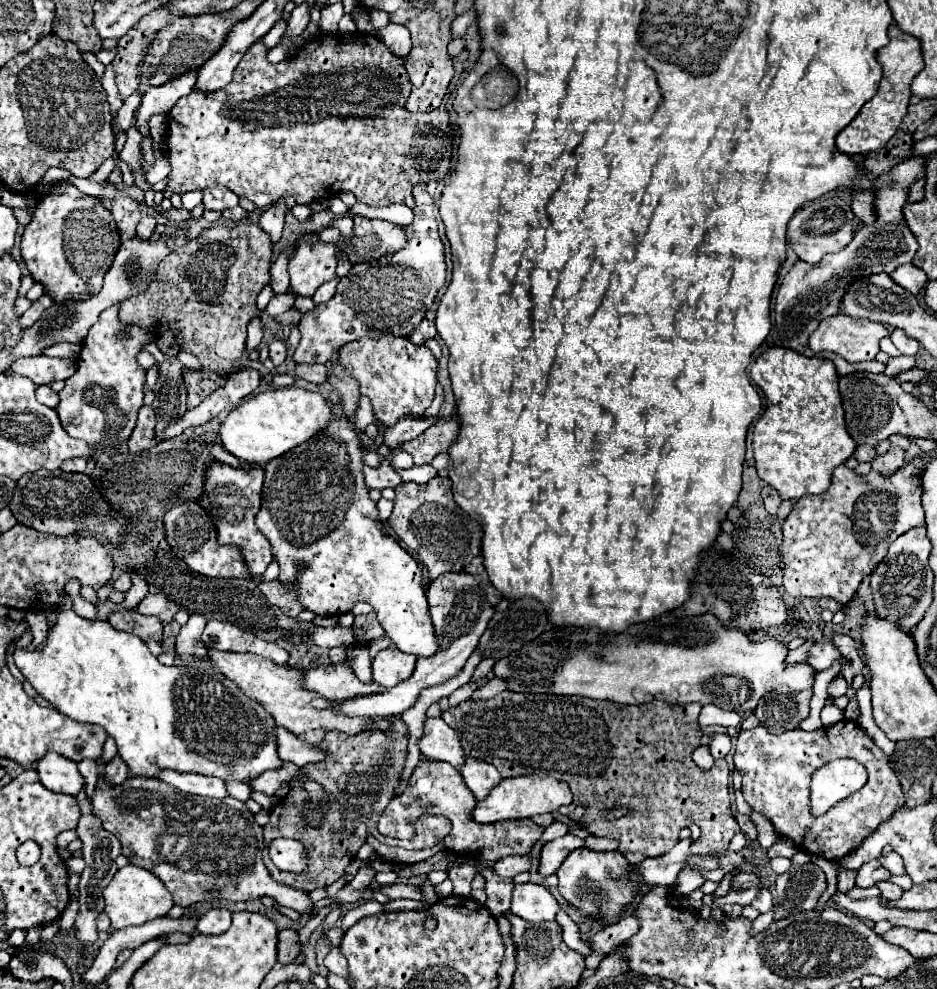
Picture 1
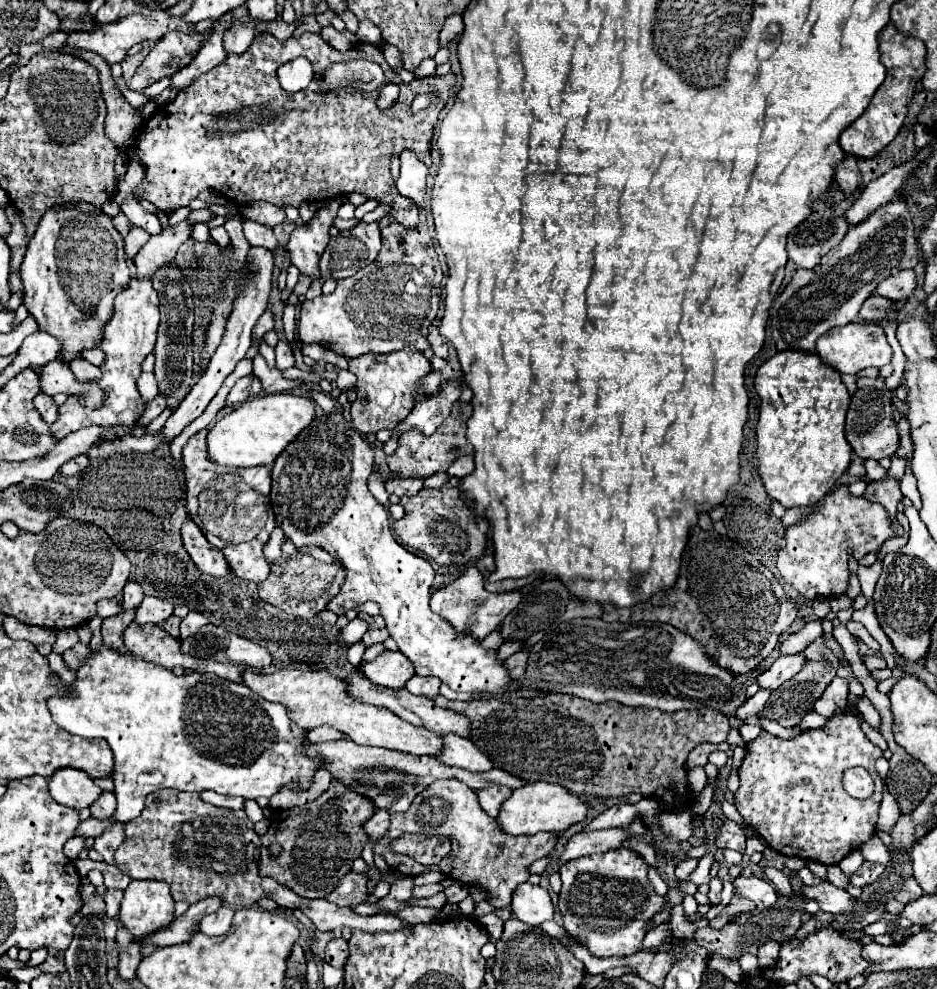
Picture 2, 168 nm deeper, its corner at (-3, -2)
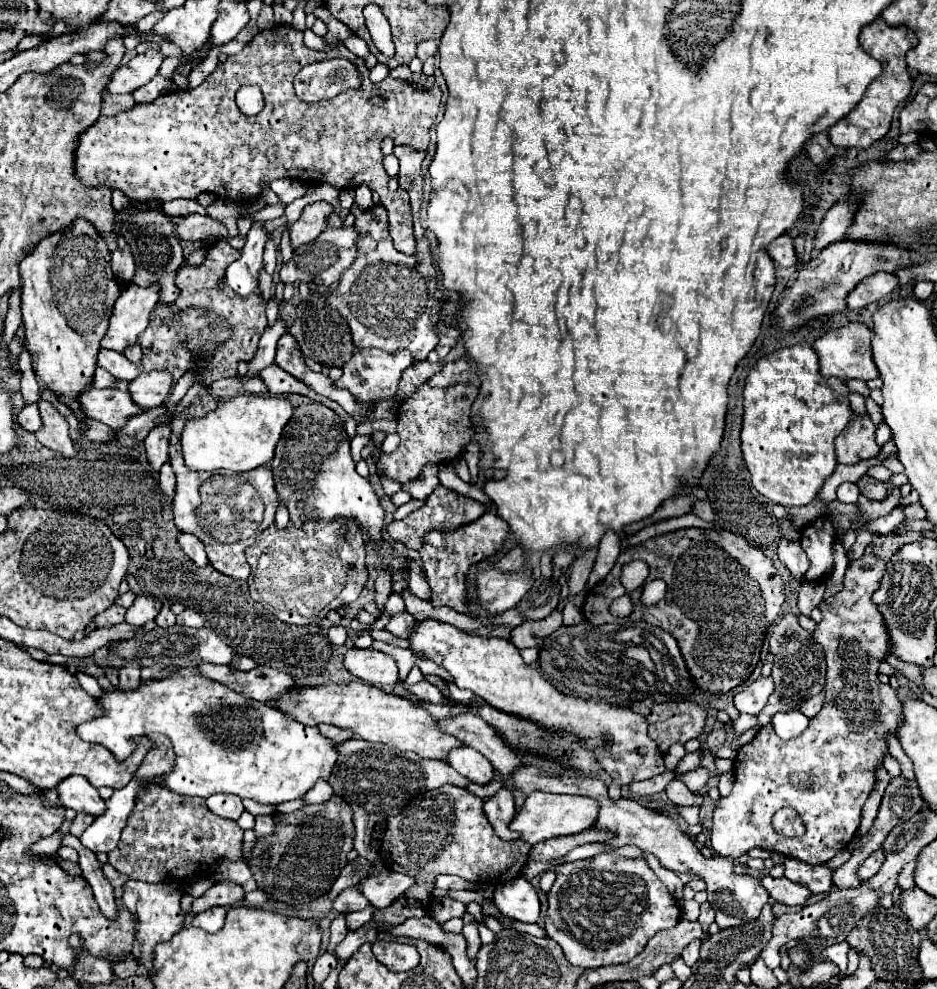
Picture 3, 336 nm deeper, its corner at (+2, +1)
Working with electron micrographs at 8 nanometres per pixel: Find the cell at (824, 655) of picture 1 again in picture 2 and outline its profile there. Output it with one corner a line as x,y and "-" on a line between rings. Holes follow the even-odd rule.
797,652
797,654
789,654
789,656
779,656
765,672
761,672
757,676
759,684
763,688
769,688
769,690
775,690
779,688
785,680
793,678
803,666
807,664
807,656
803,652

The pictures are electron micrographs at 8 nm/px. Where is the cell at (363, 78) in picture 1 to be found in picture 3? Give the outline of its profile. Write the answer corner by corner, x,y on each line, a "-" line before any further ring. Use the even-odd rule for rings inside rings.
274,25
274,27
270,27
270,29
264,29
264,31
260,31
250,43
246,43
240,53
228,55
228,59
226,59
224,63
218,63
216,71
214,71
210,77
206,77
206,81
204,81
202,85
198,85
196,89
190,89
190,91
172,91
172,93
160,95
158,99
154,99
154,101
150,101
150,103
136,103
132,109
128,109
128,111
124,111
124,113
118,113
118,115
114,115
114,117
104,117
104,115
102,115
92,127
88,127
88,129
78,137
78,147
76,147
76,157
74,157
74,159
76,159
76,161
74,161
76,175
78,175
78,179
82,179
82,183
84,183
86,187
102,187
102,185
104,185
104,187
110,187
112,191
114,191
114,189
122,191
126,197
130,197
130,199
134,199
134,201
146,201
146,199
156,197
156,199
160,199
160,201
164,201
164,203
166,203
166,201
174,201
174,199
196,199
200,193
214,193
214,195
218,195
218,197
226,197
226,199
234,199
234,201
236,201
236,199
244,201
244,197
260,197
260,185
262,185
262,183
268,185
268,183
272,183
274,179
288,179
288,177
290,177
290,179
300,179
300,181
304,181
304,183
324,183
324,181
326,181
326,183
330,183
330,185
334,185
334,187
338,187
338,189
348,189
348,187
356,187
356,185
360,185
360,183
368,183
370,189
380,195
380,203
382,203
382,205
386,207
386,211
388,211
390,237
392,237
392,241
394,241
394,247
396,247
398,251
406,253
406,255
414,255
414,253
416,253
416,239
414,239
414,233
412,233
412,213
410,213
409,195
403,189
395,191
400,193
388,191
388,173
386,173
384,167
382,167
384,155
382,155
382,151
380,151
380,143
382,143
384,137
392,137
394,143
406,143
406,145
410,145
413,149
425,151
430,142
430,128
432,124
435,123
436,114
439,111
442,91
437,86
428,90
420,90
412,87
412,85
408,85
408,83
404,83
404,81
400,81
400,79
392,79
392,77
386,77
382,83
372,85
370,79
368,79
368,69
364,67
364,63
362,63
356,55
344,51
344,57
350,59
350,61
354,61
354,65
360,69
362,85
360,85
358,89
352,89
352,91
346,91
346,93
336,95
332,101
318,101
318,103
300,101
300,99
294,95
294,87
292,87
292,81
294,81
296,73
298,73
304,65
314,63
314,61
320,59
320,57
336,57
336,49
346,49
346,47
344,47
344,45
336,45
336,47
332,47
330,51
314,51
314,49
308,49
306,45
302,45
302,31
296,31
296,29
292,29
290,25
-
252,83
256,83
256,85
262,87
264,103
266,103
266,105
264,105
262,113
258,113
258,115
254,115
254,117
246,117
244,113
240,113
240,109
238,109
238,105
236,105
236,101
234,101
234,93
236,93
242,85
252,85
-
374,95
378,95
378,97
384,99
384,103
382,103
380,107
374,107
374,105
370,103
370,97
374,97

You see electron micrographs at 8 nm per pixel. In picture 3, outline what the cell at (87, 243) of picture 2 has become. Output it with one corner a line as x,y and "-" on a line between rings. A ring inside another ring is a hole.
78,219
78,221
72,223
70,227
66,227
66,229
58,231
58,233
46,237
46,239
42,239
42,241
38,243
38,247
36,247
30,255
26,255
26,259
22,259
22,263
20,263
20,275
22,275
22,315
24,315
24,329
26,329
26,349
28,349
28,353
32,355
32,369
34,369
36,381
38,381
40,387
50,389
64,405
68,405
68,407
72,409
72,413
76,415
76,419
80,419
80,423
84,423
86,415
84,415
82,409
80,409
78,397
82,395
82,391
86,391
86,389
92,387
94,369
96,369
96,355
98,355
98,349
100,349
100,341
102,341
102,337
104,337
106,331
108,331
110,311
112,311
112,307
114,307
114,303
116,303
116,299
118,299
118,295
120,295
120,285
118,285
118,281
114,279
112,269
110,269
110,251
106,249
106,241
102,239
102,235
96,233
96,229
92,227
92,223
88,223
88,221
84,221
84,219

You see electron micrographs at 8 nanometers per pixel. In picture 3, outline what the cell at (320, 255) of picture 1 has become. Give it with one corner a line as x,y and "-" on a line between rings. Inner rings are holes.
312,203
304,207
300,219
290,225
290,239
292,247
300,247
304,243
314,241
322,229
326,229
326,217
332,213
330,203

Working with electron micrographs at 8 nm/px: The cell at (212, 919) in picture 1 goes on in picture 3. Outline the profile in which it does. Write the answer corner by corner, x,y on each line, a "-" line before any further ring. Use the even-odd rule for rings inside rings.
214,907
214,909
202,911
202,913
198,913
198,915
192,919
192,925
204,929
206,933
216,933
216,931
222,929
222,925
224,925
226,913
228,913
226,907

